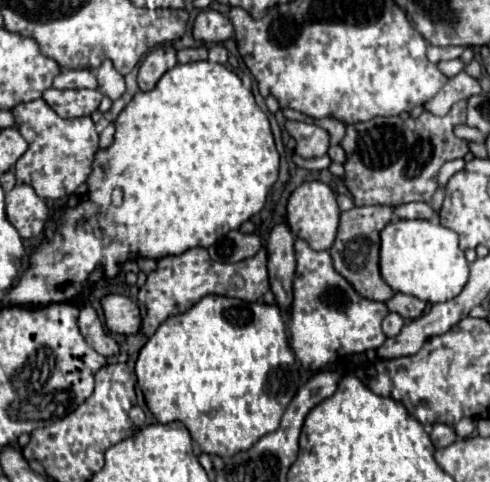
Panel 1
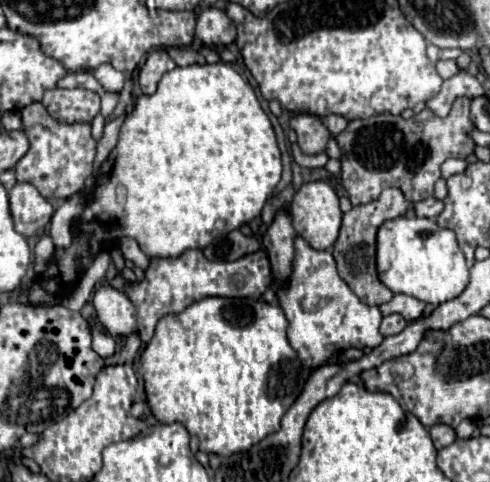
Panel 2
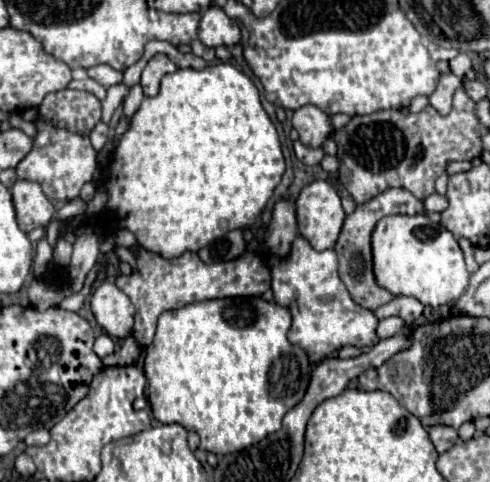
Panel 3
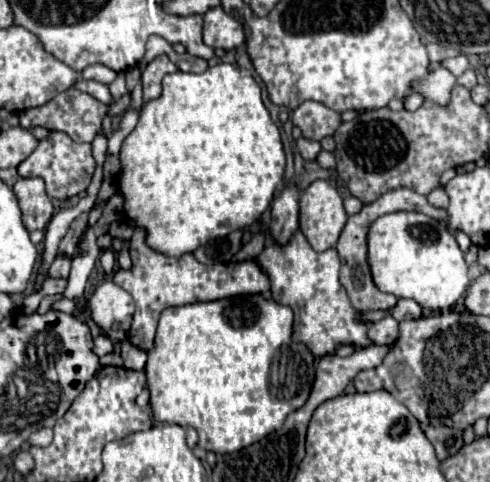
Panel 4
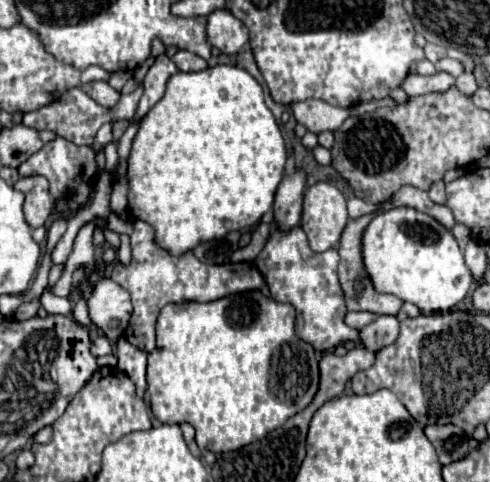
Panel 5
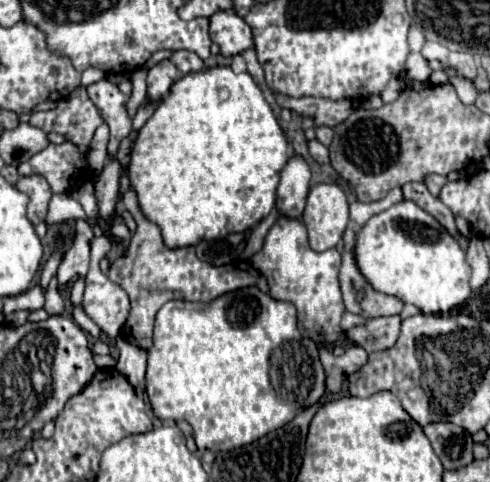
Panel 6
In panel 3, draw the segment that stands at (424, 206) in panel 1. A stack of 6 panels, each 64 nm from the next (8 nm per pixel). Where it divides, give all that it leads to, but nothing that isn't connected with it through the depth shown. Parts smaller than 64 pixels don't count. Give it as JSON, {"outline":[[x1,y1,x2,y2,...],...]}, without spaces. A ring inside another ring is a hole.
{"outline":[[434,192,434,194,430,194,426,200,424,200,424,206,426,206,426,210,428,212,444,212,444,208,448,208,448,200,442,196,442,194,438,194,438,192]]}

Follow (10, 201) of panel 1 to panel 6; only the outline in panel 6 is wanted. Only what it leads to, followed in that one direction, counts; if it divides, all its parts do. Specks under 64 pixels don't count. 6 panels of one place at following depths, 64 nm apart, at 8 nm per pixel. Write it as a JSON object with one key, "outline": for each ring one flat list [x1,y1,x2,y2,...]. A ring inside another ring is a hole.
{"outline":[[22,176,16,184,16,188,24,194,28,194,30,204,28,204,28,218,32,224,40,224,46,218,48,212,48,202,52,198,52,190,48,182,42,176]]}

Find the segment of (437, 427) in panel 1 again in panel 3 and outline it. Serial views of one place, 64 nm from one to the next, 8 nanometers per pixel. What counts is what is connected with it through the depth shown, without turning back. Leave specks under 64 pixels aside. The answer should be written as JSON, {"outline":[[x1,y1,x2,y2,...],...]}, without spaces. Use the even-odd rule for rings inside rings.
{"outline":[[430,426,428,434,430,434,430,440,432,440,438,454,444,454,446,450,450,450,460,440,458,432,450,426]]}

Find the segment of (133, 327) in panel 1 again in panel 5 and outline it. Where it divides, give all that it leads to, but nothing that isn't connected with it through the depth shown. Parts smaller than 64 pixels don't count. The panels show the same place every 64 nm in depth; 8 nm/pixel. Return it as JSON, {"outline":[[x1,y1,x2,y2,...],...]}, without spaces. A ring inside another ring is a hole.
{"outline":[[88,274,90,296,86,298,92,322,106,334,110,342,116,342,128,326,132,304,130,294,110,278]]}

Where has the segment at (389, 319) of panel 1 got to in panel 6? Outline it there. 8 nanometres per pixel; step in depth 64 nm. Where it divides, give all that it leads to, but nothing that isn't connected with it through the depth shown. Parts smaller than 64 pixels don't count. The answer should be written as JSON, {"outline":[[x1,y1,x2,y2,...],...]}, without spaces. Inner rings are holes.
{"outline":[[388,316,388,318,372,318,362,326,350,328,346,336,362,346,366,352,378,352,378,350,388,350,396,344,398,334,400,334,400,316]]}

